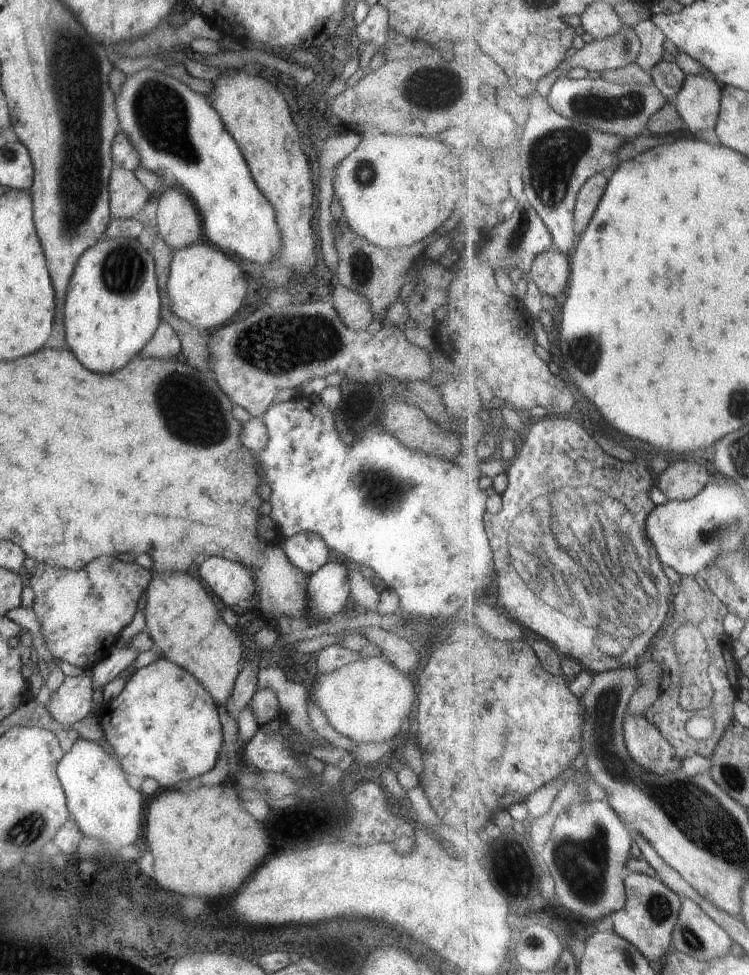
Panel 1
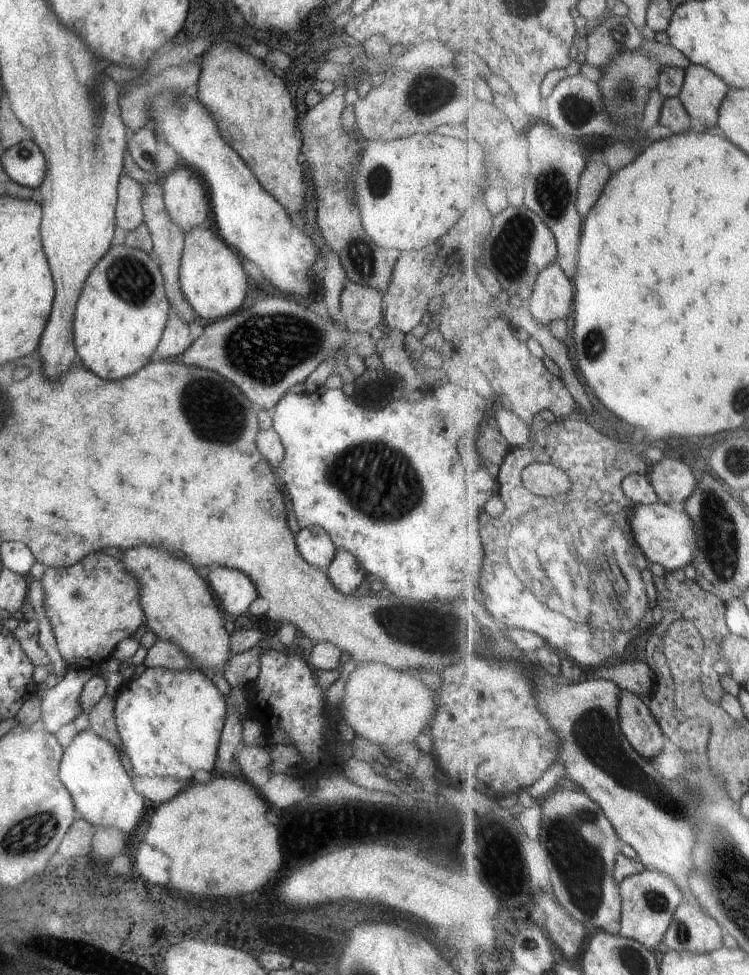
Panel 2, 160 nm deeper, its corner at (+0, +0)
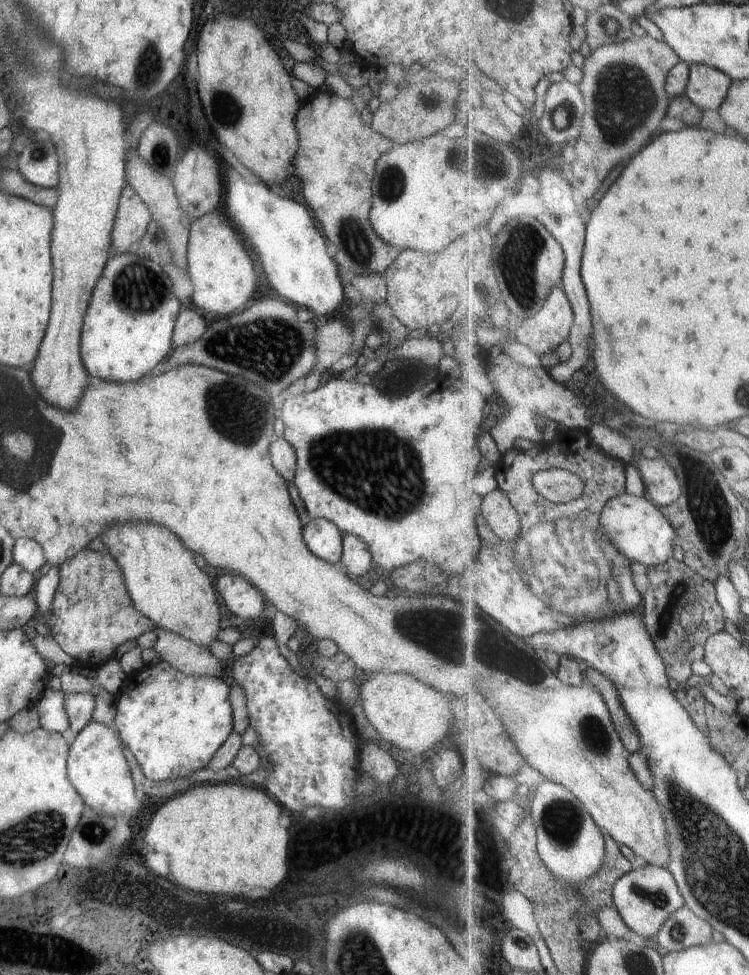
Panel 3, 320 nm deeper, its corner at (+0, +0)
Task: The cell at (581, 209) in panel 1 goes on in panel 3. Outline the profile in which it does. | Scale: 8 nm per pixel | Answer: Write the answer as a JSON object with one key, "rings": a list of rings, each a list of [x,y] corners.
{"rings":[[[647,36],[601,46],[584,58],[579,88],[583,88],[581,92],[587,102],[585,122],[580,138],[574,143],[577,160],[569,173],[571,184],[585,201],[593,200],[609,172],[615,172],[619,164],[627,166],[651,142],[651,134],[661,128],[671,100],[666,81],[671,70],[681,62],[665,40]]]}

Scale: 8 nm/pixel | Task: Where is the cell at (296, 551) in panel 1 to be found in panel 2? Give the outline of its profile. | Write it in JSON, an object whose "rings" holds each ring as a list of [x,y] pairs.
{"rings":[[[309,525],[300,528],[294,535],[295,546],[301,558],[311,566],[324,571],[333,560],[336,546],[330,536],[319,525]]]}

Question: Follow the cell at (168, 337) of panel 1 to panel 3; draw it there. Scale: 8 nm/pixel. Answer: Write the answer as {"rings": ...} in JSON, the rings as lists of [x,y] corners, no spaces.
{"rings":[[[181,306],[179,313],[173,322],[171,332],[171,345],[173,348],[187,346],[198,340],[205,331],[204,318],[199,316],[195,310]]]}

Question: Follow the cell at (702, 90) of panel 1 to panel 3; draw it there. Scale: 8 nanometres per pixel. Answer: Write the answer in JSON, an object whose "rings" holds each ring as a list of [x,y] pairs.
{"rings":[[[705,64],[690,66],[686,95],[701,110],[719,111],[727,99],[733,81],[725,72]]]}

